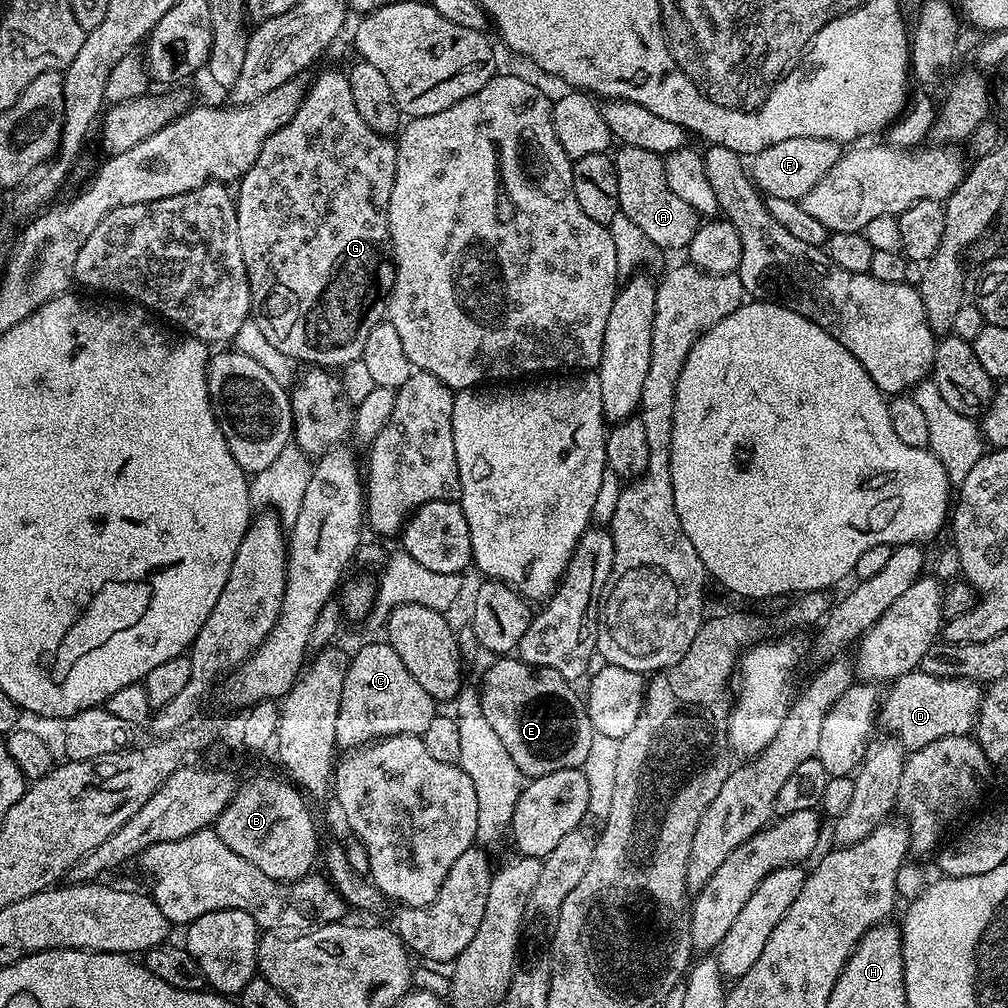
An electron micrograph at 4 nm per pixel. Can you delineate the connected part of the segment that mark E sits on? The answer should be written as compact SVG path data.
M519 658L497 660L500 660L497 664L489 666L484 676L484 685L479 685L478 695L482 714L486 714L486 722L490 722L494 734L498 734L502 746L506 746L506 754L514 758L514 766L518 766L525 778L554 774L554 770L583 768L594 735L585 697L581 693L579 696L572 689L575 687L570 681L562 678L562 674L552 668L535 668L533 664L526 664Z

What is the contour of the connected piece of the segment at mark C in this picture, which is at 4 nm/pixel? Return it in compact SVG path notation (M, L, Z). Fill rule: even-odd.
M386 642L380 644L364 644L348 661L348 673L345 674L345 682L342 687L341 706L338 707L337 720L337 745L344 750L355 750L362 748L366 744L373 743L377 740L383 740L385 736L418 736L423 737L426 726L430 726L430 722L438 715L437 701L430 698L430 694L426 694L426 690L422 690L422 686L418 686L418 681L410 675L410 670L406 670L406 666L402 663L402 658L398 658L398 654Z

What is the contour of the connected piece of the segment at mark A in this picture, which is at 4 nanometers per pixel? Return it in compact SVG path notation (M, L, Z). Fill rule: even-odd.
M623 145L619 150L621 152L615 153L614 159L616 161L616 173L618 174L620 211L624 212L639 229L644 231L650 242L655 244L660 250L665 250L665 248L687 249L688 243L694 238L694 234L700 228L702 217L700 213L694 210L694 206L689 206L686 202L682 202L682 198L678 198L678 194L674 194L674 190L670 190L670 186L666 182L666 174L664 173L664 156L630 145Z

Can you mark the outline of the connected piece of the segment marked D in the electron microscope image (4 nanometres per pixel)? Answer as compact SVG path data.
M917 670L907 672L904 676L891 681L883 697L878 713L878 724L885 728L889 737L900 741L902 747L908 752L916 752L922 746L930 746L930 742L938 742L938 738L947 736L967 736L975 729L976 720L980 717L980 697L982 688L977 681L961 680L959 678L941 678L932 676L929 672Z

